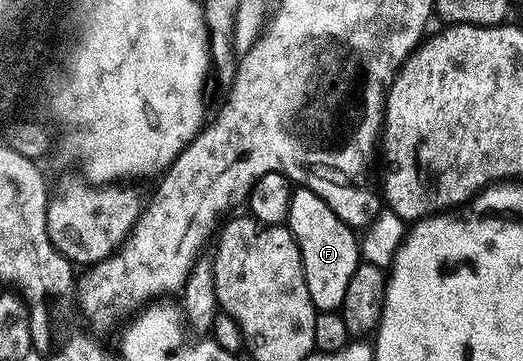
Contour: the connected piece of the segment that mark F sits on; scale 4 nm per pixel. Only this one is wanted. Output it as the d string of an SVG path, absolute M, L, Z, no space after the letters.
M301 187L294 189L290 200L288 228L300 247L304 283L308 283L308 295L312 295L314 308L324 313L341 310L352 271L356 271L360 263L360 241L355 230L345 225L320 195Z

